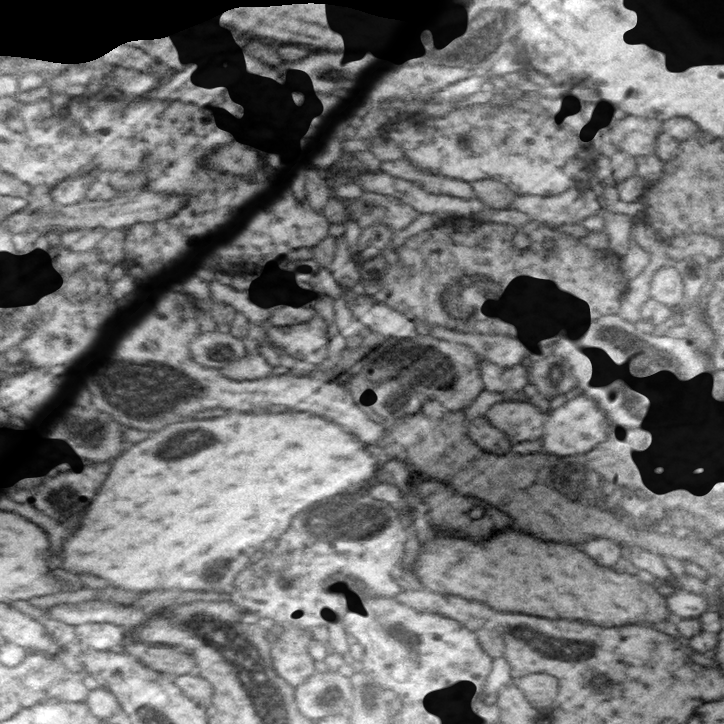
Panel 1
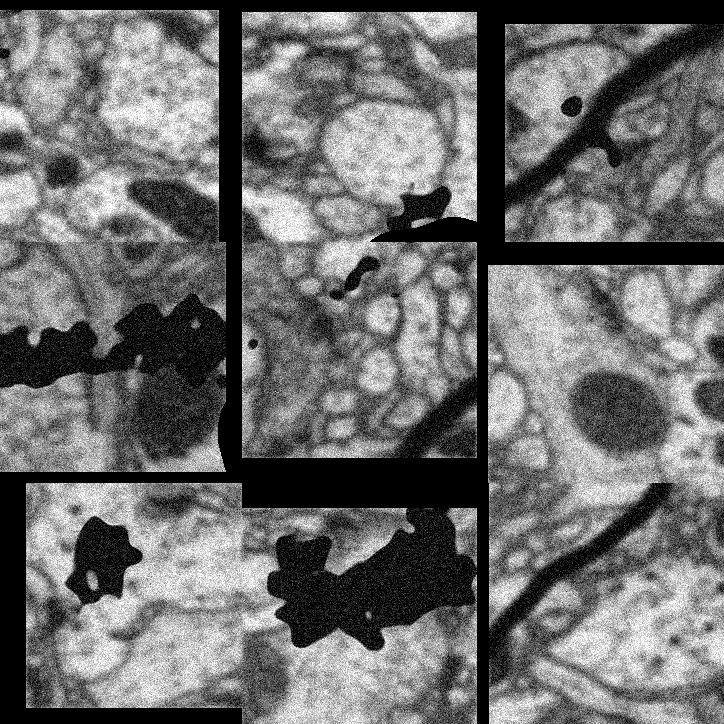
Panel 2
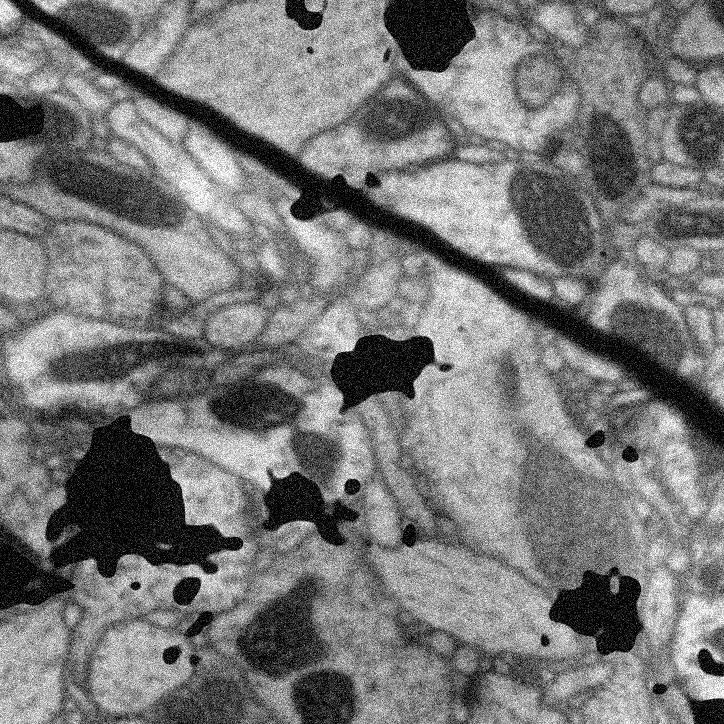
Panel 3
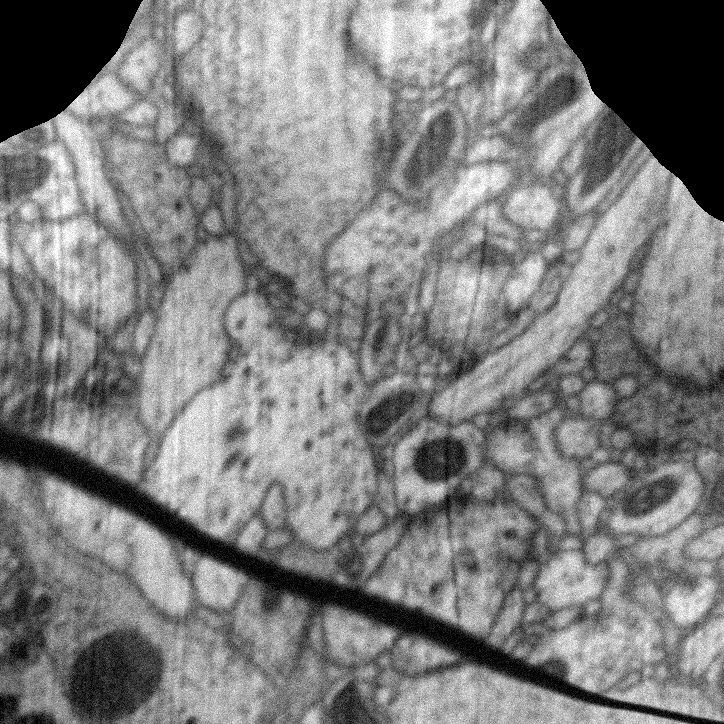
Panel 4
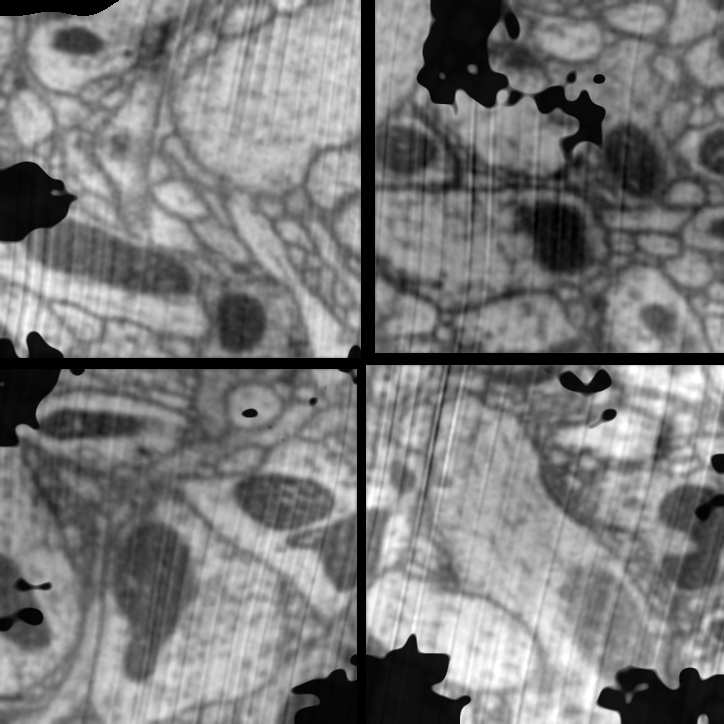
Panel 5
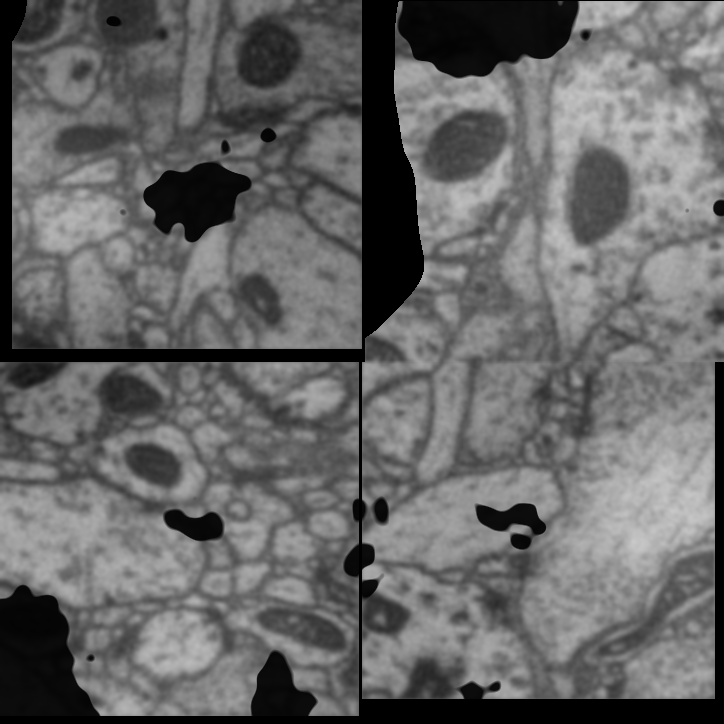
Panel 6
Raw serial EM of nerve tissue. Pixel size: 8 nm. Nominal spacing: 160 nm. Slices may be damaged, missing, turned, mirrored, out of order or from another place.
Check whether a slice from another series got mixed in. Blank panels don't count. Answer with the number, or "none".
1

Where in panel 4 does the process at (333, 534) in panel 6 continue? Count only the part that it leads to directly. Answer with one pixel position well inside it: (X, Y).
(597, 397)

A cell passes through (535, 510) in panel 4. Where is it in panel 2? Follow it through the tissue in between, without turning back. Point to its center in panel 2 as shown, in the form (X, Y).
(451, 346)

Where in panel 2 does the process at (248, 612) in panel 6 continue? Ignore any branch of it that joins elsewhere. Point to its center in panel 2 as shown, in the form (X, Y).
(352, 255)

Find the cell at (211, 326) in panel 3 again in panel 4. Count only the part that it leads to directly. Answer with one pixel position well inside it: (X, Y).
(220, 575)

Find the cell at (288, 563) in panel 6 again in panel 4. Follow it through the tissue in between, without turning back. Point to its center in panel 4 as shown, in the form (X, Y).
(576, 439)

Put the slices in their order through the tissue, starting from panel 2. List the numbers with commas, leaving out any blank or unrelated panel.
2, 4, 6, 5, 3

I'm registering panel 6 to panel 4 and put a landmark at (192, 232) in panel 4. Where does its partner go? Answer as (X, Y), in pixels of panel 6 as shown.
(510, 467)

